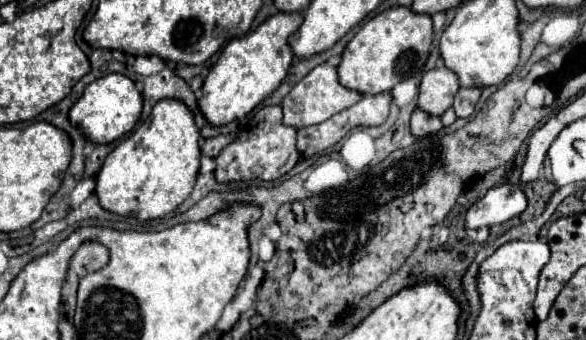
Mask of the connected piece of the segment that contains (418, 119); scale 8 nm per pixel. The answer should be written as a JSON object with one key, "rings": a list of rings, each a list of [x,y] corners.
{"rings":[[[414,110],[412,120],[410,120],[410,132],[416,138],[428,136],[428,134],[436,134],[438,130],[442,130],[442,122],[438,116],[430,116],[422,110]]]}

